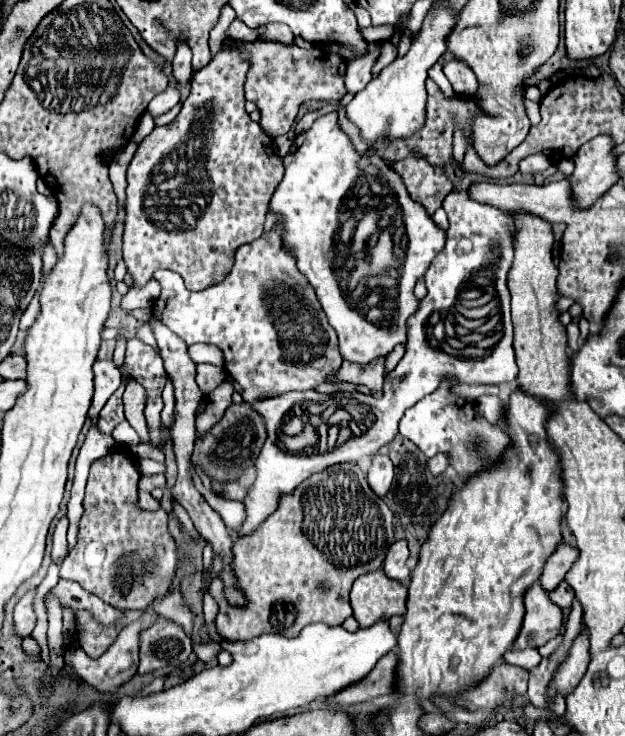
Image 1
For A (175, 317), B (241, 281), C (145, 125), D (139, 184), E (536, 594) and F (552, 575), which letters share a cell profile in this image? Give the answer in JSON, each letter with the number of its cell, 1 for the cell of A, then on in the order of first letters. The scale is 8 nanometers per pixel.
{"A":1,"B":1,"C":2,"D":3,"E":4,"F":5}

